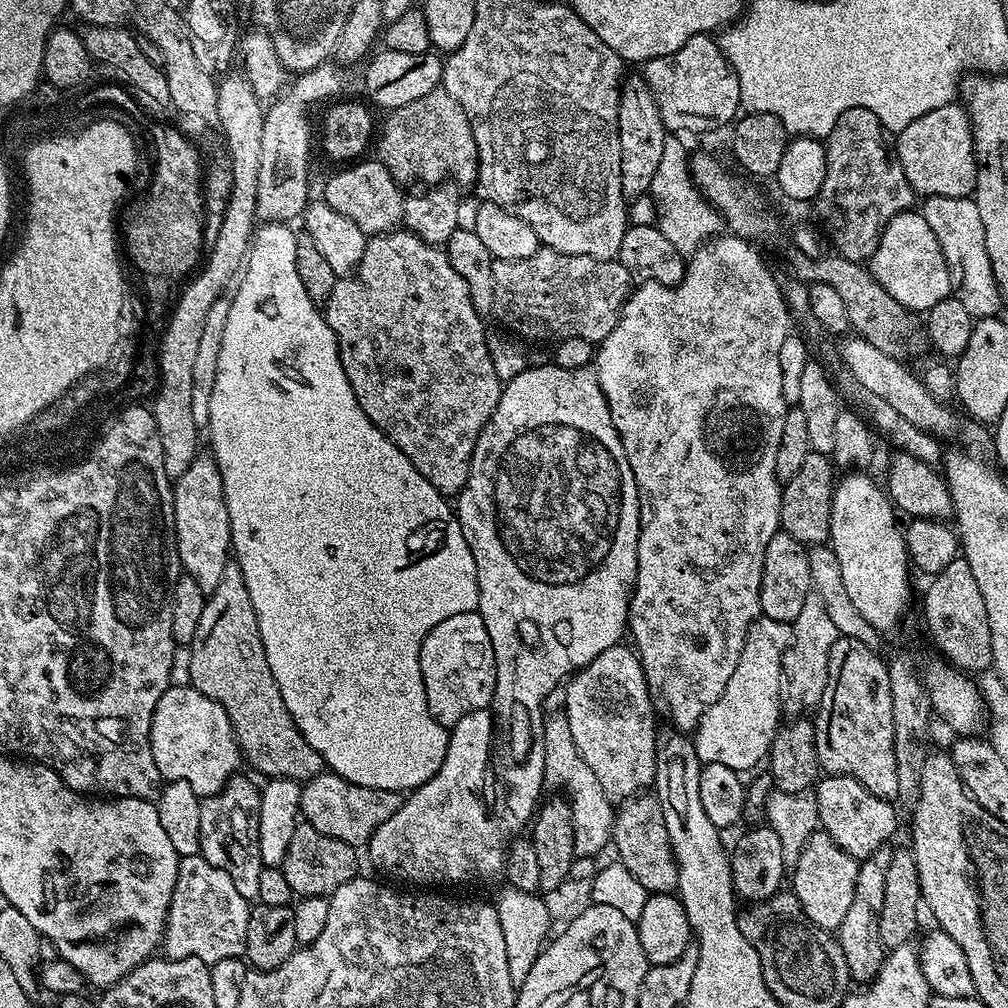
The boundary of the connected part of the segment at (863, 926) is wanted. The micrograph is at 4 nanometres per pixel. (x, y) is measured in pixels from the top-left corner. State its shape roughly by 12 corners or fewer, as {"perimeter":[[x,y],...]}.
{"perimeter":[[893,849],[859,861],[838,930],[849,977],[875,980],[886,949],[882,894]]}

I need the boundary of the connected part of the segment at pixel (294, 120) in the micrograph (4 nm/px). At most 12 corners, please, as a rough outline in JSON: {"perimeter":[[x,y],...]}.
{"perimeter":[[335,63],[299,73],[262,122],[256,214],[292,222],[310,203],[308,104],[344,84]]}

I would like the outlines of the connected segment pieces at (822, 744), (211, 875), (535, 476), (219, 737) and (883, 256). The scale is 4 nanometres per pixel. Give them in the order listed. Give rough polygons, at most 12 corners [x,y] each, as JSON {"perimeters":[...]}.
{"perimeters":[[[841,636],[814,712],[825,773],[898,797],[887,663]],[[181,856],[163,955],[243,957],[250,901]],[[591,367],[500,389],[454,511],[497,686],[366,845],[505,875],[544,699],[621,643],[640,499]],[[168,687],[150,726],[165,781],[212,796],[242,764],[226,710]],[[923,211],[882,230],[872,277],[927,314],[954,277]]]}

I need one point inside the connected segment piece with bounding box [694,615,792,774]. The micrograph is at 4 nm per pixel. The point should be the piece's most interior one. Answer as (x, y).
(737, 731)

